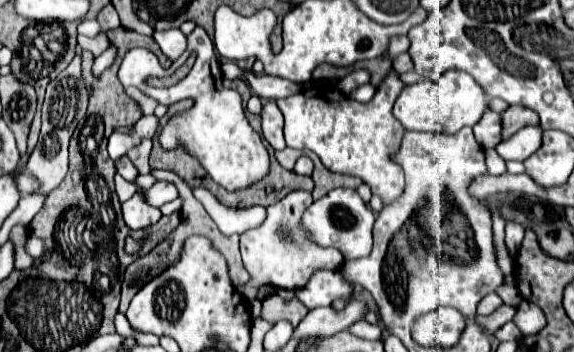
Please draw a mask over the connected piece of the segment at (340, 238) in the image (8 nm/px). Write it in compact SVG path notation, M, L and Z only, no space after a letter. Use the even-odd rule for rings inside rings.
M352 188L330 190L320 200L314 200L312 206L302 214L300 226L318 246L334 246L344 254L344 260L356 260L368 256L372 250L372 226L374 212L362 202L362 198Z

